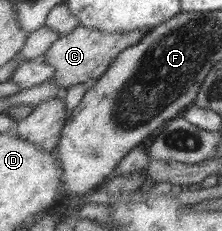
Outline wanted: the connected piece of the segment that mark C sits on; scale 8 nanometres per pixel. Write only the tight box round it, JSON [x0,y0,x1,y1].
[42,26,150,90]

